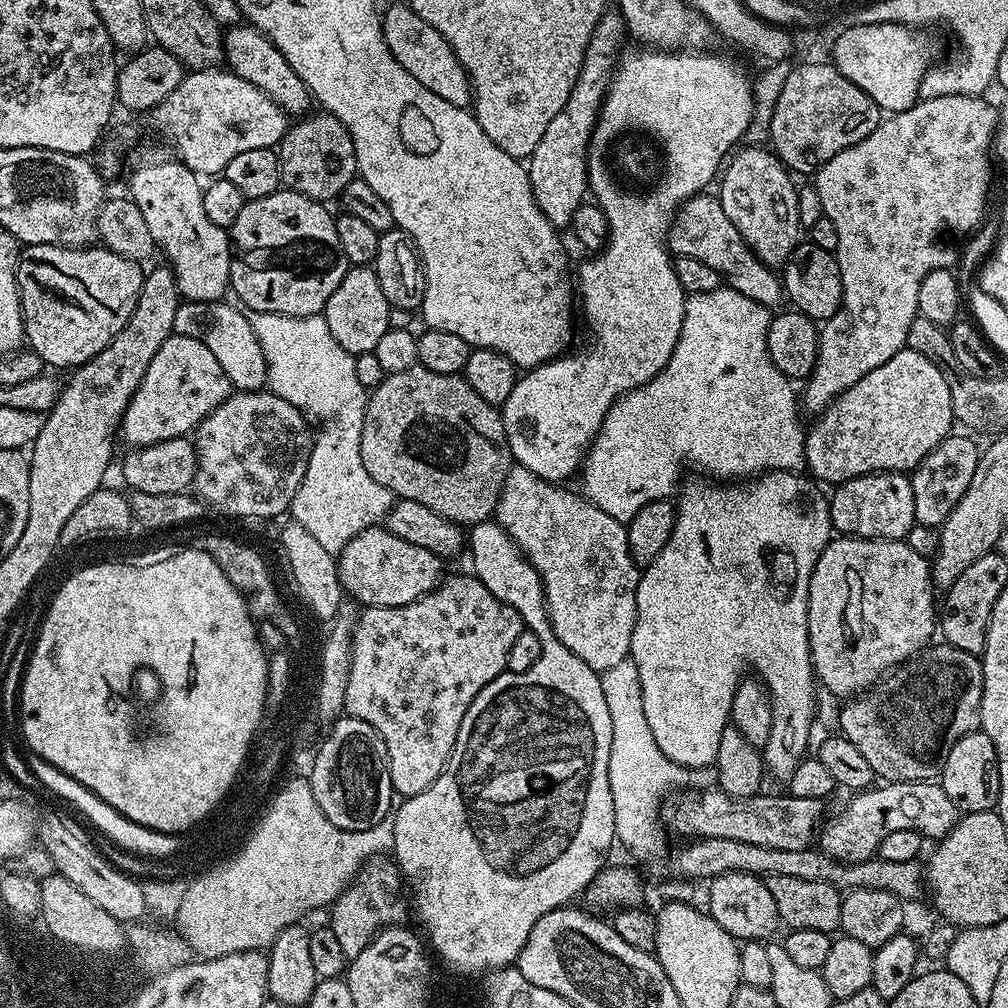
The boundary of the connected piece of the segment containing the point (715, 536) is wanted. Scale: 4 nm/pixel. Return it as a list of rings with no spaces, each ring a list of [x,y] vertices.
[[[794,471],[794,472],[765,472],[765,473],[763,473],[763,474],[761,474],[761,475],[759,475],[759,476],[757,476],[757,477],[755,477],[755,478],[752,478],[752,479],[749,479],[749,480],[748,480],[748,481],[747,481],[747,482],[728,482],[728,483],[725,483],[725,484],[724,484],[724,485],[723,485],[723,486],[716,486],[716,487],[720,487],[720,488],[703,488],[703,486],[702,486],[702,485],[700,485],[700,484],[692,484],[692,485],[690,485],[690,486],[689,486],[689,488],[688,488],[688,489],[686,489],[686,490],[685,490],[685,492],[684,492],[684,493],[682,493],[682,492],[683,492],[683,491],[681,491],[681,492],[680,492],[680,493],[679,493],[679,496],[680,496],[680,495],[681,495],[681,496],[680,496],[680,500],[679,500],[679,499],[678,499],[678,503],[677,503],[677,504],[676,504],[676,525],[675,525],[675,526],[674,526],[674,530],[673,530],[673,531],[672,531],[672,533],[671,533],[671,534],[670,534],[670,542],[666,542],[666,546],[665,546],[665,547],[664,547],[664,549],[663,549],[663,550],[662,550],[662,554],[658,554],[658,558],[654,558],[654,559],[653,559],[653,560],[652,560],[652,561],[651,561],[651,562],[650,562],[650,563],[648,563],[648,565],[646,565],[646,567],[645,567],[645,568],[644,568],[644,569],[643,569],[643,571],[641,571],[641,573],[640,573],[640,581],[639,581],[639,582],[638,582],[638,590],[637,590],[637,591],[636,591],[636,611],[637,611],[637,613],[636,613],[636,625],[635,625],[635,626],[634,626],[634,634],[633,634],[633,635],[632,635],[632,651],[631,651],[631,653],[630,653],[630,659],[631,659],[631,660],[632,660],[632,662],[633,662],[633,664],[634,664],[634,666],[636,666],[636,667],[637,667],[637,670],[638,670],[638,678],[639,678],[639,679],[640,679],[640,682],[641,682],[641,694],[642,694],[642,709],[643,709],[643,710],[644,710],[644,711],[645,711],[645,716],[646,716],[646,723],[647,723],[647,725],[648,725],[648,727],[649,727],[649,728],[650,728],[650,734],[654,734],[654,742],[658,742],[658,750],[662,750],[662,754],[666,754],[666,758],[670,758],[670,759],[671,759],[671,760],[672,760],[672,761],[673,761],[673,762],[674,762],[674,763],[678,763],[678,764],[682,764],[682,765],[684,765],[684,766],[685,766],[685,767],[687,767],[687,768],[694,768],[694,769],[697,769],[697,770],[704,770],[704,767],[706,767],[706,766],[707,766],[707,764],[708,764],[708,767],[709,767],[709,766],[712,766],[712,765],[715,765],[715,763],[716,763],[716,751],[717,751],[717,750],[718,750],[718,738],[719,738],[719,737],[720,737],[720,731],[722,731],[722,729],[723,729],[723,728],[724,728],[724,727],[725,727],[725,726],[726,726],[726,725],[727,725],[727,724],[728,724],[728,723],[729,723],[729,720],[730,720],[730,717],[731,717],[731,715],[732,715],[732,699],[733,699],[733,698],[734,698],[734,690],[735,690],[735,689],[736,689],[736,688],[737,688],[737,686],[738,686],[738,685],[740,685],[740,681],[741,681],[741,679],[742,679],[742,677],[743,677],[743,676],[744,676],[744,675],[745,675],[745,673],[747,673],[747,672],[744,672],[744,671],[746,671],[746,670],[747,670],[747,668],[756,668],[756,672],[757,672],[757,673],[756,673],[756,672],[755,672],[755,675],[756,675],[756,676],[757,676],[757,677],[759,677],[759,679],[760,679],[760,680],[761,680],[761,681],[762,681],[762,683],[763,683],[763,685],[764,685],[764,687],[765,687],[765,688],[767,688],[767,689],[768,689],[768,696],[769,696],[769,697],[770,697],[770,698],[771,698],[771,699],[772,699],[772,725],[771,725],[771,726],[770,726],[770,738],[769,738],[769,739],[768,739],[768,740],[767,740],[767,742],[766,742],[766,743],[764,743],[764,746],[763,746],[763,749],[762,749],[762,757],[763,757],[763,760],[764,760],[764,763],[765,763],[765,765],[766,765],[766,768],[767,768],[767,771],[768,771],[768,772],[769,772],[769,773],[772,773],[772,772],[777,772],[777,774],[778,774],[778,775],[780,775],[780,776],[781,776],[781,778],[787,778],[787,777],[789,777],[789,776],[791,776],[791,774],[792,774],[792,771],[793,771],[793,770],[794,770],[794,769],[795,769],[795,768],[796,768],[796,767],[798,767],[798,766],[799,766],[799,765],[800,765],[800,761],[801,761],[801,760],[803,760],[803,759],[805,759],[805,756],[806,756],[806,753],[807,753],[807,752],[804,752],[804,751],[806,751],[806,750],[807,750],[807,751],[809,751],[809,748],[810,748],[810,726],[811,726],[811,725],[812,725],[812,721],[813,721],[813,719],[814,719],[814,713],[812,713],[812,684],[813,684],[813,685],[814,685],[814,673],[813,673],[813,671],[812,671],[812,651],[811,651],[811,650],[810,650],[810,642],[809,642],[809,641],[808,641],[808,591],[809,591],[809,590],[810,590],[810,578],[811,578],[811,577],[812,577],[812,571],[813,571],[813,570],[814,570],[814,566],[815,566],[815,565],[816,565],[816,563],[817,563],[817,562],[818,562],[818,558],[819,558],[819,557],[820,557],[820,552],[821,552],[821,550],[822,550],[822,549],[824,549],[824,548],[825,548],[825,547],[826,547],[826,546],[827,546],[827,544],[828,544],[828,541],[829,541],[829,540],[831,540],[831,539],[833,539],[833,536],[834,536],[834,529],[833,529],[833,527],[832,527],[832,519],[831,519],[831,518],[830,518],[830,517],[829,517],[829,516],[828,516],[828,500],[827,500],[827,499],[826,499],[826,496],[823,496],[823,494],[822,494],[822,493],[820,493],[820,492],[819,492],[819,490],[818,490],[818,489],[816,489],[816,488],[815,488],[815,486],[816,486],[816,487],[817,487],[817,485],[816,485],[816,484],[815,484],[815,483],[813,483],[813,481],[812,481],[812,480],[811,480],[811,479],[809,479],[809,477],[808,477],[808,476],[807,476],[807,475],[804,475],[804,476],[805,476],[805,477],[804,477],[804,476],[800,476],[800,475],[804,475],[804,474],[801,474],[801,473],[800,473],[800,472],[799,472],[799,471]]]

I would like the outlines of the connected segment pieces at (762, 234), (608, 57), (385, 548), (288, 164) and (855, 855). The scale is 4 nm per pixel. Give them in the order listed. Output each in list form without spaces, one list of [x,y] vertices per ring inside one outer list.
[[[767,147],[743,148],[727,161],[719,177],[718,199],[722,210],[726,210],[726,218],[734,222],[738,234],[742,234],[756,257],[763,264],[780,266],[802,240],[798,218],[798,184],[792,181],[793,173],[785,168],[775,152]]]
[[[605,11],[586,46],[582,70],[569,100],[564,109],[555,114],[546,126],[545,133],[526,160],[530,186],[538,210],[546,214],[552,227],[557,230],[567,229],[571,225],[574,210],[578,210],[588,192],[588,141],[600,107],[604,104],[604,96],[608,93],[610,77],[621,55],[620,43],[623,40],[626,40],[626,29],[619,11]]]
[[[377,526],[350,538],[348,545],[338,553],[336,569],[341,588],[357,605],[389,608],[406,606],[432,592],[445,575],[444,564],[445,561],[430,550],[422,550],[422,546],[414,546],[414,542],[390,534],[387,527]]]
[[[323,110],[317,111],[317,113],[317,116],[309,115],[307,118],[297,119],[289,127],[285,136],[280,139],[278,145],[280,182],[287,191],[297,192],[311,200],[335,201],[342,194],[342,190],[346,190],[348,183],[357,179],[356,151],[350,130],[346,130],[346,126],[342,126],[342,122],[338,118],[334,118]]]
[[[910,780],[888,782],[880,787],[884,788],[873,786],[857,791],[853,795],[856,797],[841,810],[840,816],[829,815],[823,821],[818,832],[819,851],[831,860],[839,860],[841,864],[857,864],[873,859],[879,853],[880,843],[888,837],[889,832],[914,830],[919,832],[921,837],[928,839],[929,836],[932,842],[939,842],[962,815],[954,802],[946,798],[946,790],[942,790],[939,783]]]

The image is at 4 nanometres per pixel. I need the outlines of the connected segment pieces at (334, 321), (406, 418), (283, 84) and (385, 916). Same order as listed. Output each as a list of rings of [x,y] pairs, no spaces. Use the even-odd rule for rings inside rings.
[[[349,267],[342,282],[338,282],[338,290],[330,294],[322,315],[330,333],[343,350],[354,357],[364,352],[374,352],[378,342],[388,331],[390,322],[390,305],[386,302],[386,294],[382,294],[382,286],[378,282],[375,267]]]
[[[419,362],[410,369],[398,373],[387,373],[384,381],[377,388],[371,389],[370,395],[367,397],[358,447],[362,454],[362,466],[366,466],[370,478],[374,478],[374,482],[378,482],[378,486],[386,486],[386,490],[390,490],[393,497],[410,502],[422,502],[422,506],[430,506],[430,510],[434,510],[434,514],[442,514],[442,518],[453,520],[461,526],[485,523],[495,513],[496,504],[500,501],[502,486],[506,482],[509,470],[514,467],[501,409],[495,404],[486,402],[486,398],[475,393],[474,389],[465,382],[463,375],[434,374],[434,370],[426,370]]]
[[[240,22],[223,33],[222,56],[226,64],[228,60],[227,67],[234,75],[246,78],[246,82],[262,89],[289,117],[303,117],[309,111],[307,108],[313,107],[312,94],[302,82],[302,78],[294,74],[294,66],[290,66],[290,62],[282,58],[282,50],[278,50],[270,38],[266,38],[251,24]]]
[[[373,858],[356,873],[355,880],[332,901],[330,926],[342,946],[345,957],[351,958],[362,954],[366,946],[384,928],[400,926],[410,916],[410,904],[400,893],[402,877],[399,867],[391,859]]]

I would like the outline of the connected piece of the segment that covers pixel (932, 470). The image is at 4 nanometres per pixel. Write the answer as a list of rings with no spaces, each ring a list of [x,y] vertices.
[[[949,434],[945,440],[911,473],[912,489],[914,490],[914,514],[917,524],[925,524],[931,528],[939,528],[950,518],[950,510],[958,506],[962,494],[966,494],[966,486],[970,486],[970,478],[974,478],[974,470],[978,470],[978,462],[982,451],[968,436]]]

